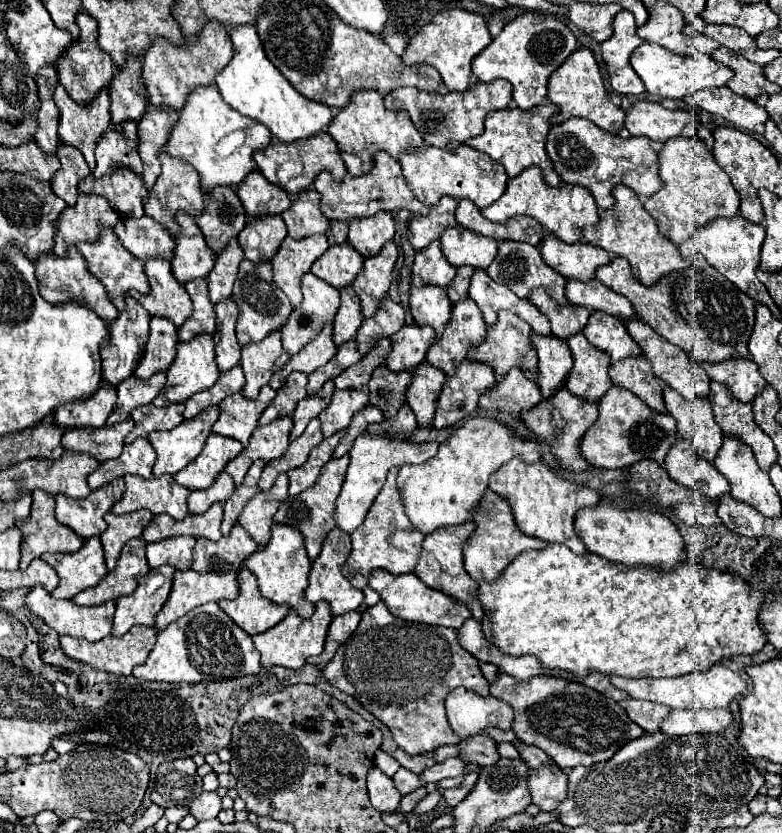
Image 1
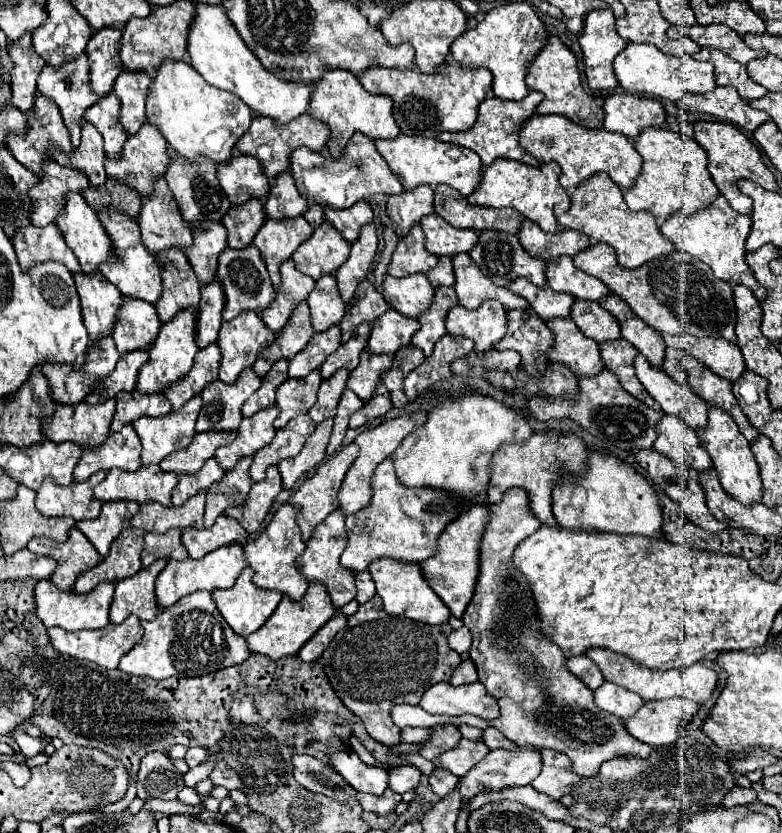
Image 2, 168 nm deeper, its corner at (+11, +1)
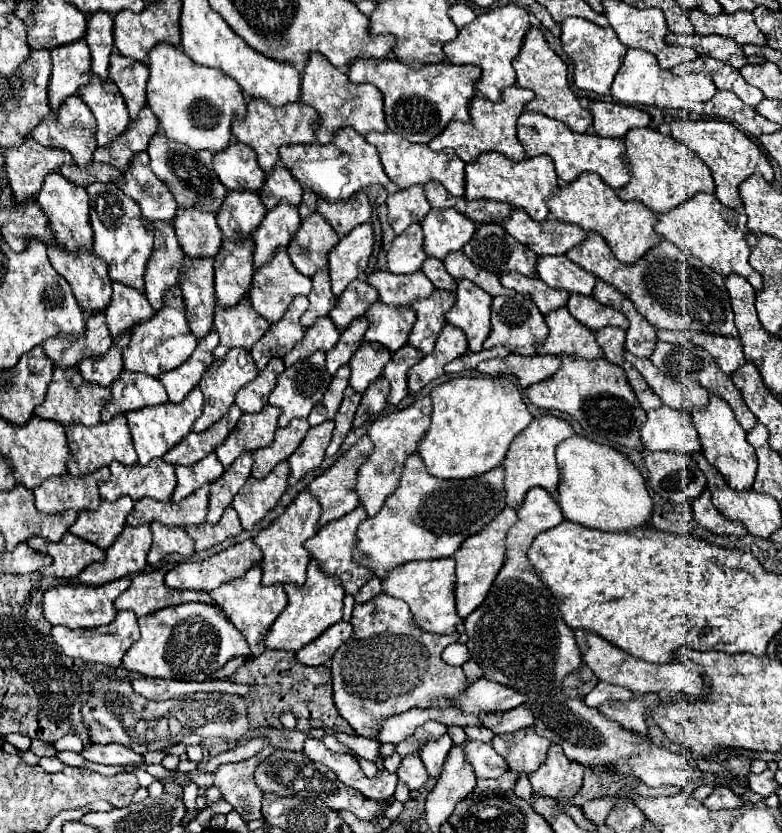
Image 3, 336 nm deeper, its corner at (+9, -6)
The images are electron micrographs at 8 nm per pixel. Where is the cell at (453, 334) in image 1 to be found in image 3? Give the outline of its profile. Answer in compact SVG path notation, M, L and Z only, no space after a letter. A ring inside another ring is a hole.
M434 290L428 298L418 298L412 302L416 322L412 326L408 342L422 354L432 352L434 340L440 334L440 328L446 324L444 312L448 312L454 306L454 300L456 300L454 292Z

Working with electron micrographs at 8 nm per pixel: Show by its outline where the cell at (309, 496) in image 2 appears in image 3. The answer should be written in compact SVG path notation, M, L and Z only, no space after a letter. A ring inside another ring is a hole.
M364 434L364 436L362 436L348 452L344 452L324 474L316 476L316 478L310 482L312 494L314 494L314 496L320 500L320 504L322 504L322 516L320 516L320 520L318 520L318 528L326 526L326 524L332 522L332 520L342 518L344 514L352 512L352 510L358 506L360 496L356 494L356 474L358 474L360 466L366 462L366 458L372 454L372 448L374 448L374 446L372 446L370 436Z

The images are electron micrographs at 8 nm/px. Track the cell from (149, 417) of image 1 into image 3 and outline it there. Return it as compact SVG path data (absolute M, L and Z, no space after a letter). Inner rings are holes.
M126 368L120 372L120 378L112 382L110 390L112 400L102 408L102 420L110 420L116 414L124 414L144 406L168 402L168 396L160 380L144 376L142 372L130 372Z

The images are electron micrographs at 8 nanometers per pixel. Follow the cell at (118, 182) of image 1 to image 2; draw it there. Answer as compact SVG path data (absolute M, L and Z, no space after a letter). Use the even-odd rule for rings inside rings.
M82 121L82 141L78 149L72 149L70 153L58 153L58 151L50 151L50 153L52 157L56 157L60 165L82 171L90 179L90 183L98 189L108 179L104 165L106 151L104 151L102 135L94 127L86 125L86 121Z

